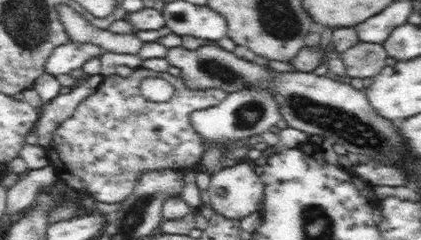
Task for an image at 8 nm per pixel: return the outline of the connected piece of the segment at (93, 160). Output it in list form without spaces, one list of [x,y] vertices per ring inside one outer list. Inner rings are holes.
[[[143,67],[133,69],[126,77],[117,74],[104,76],[96,91],[78,102],[73,108],[73,114],[67,119],[58,122],[53,130],[50,145],[46,148],[48,162],[56,170],[58,178],[64,180],[67,185],[91,194],[99,202],[120,203],[133,192],[134,184],[143,171],[162,170],[163,167],[194,167],[198,163],[205,150],[205,142],[194,131],[189,116],[195,111],[201,111],[202,108],[214,107],[223,102],[227,95],[217,88],[187,88],[179,76]],[[149,77],[165,79],[175,87],[175,96],[169,102],[147,100],[141,94],[140,84],[144,78]]]

